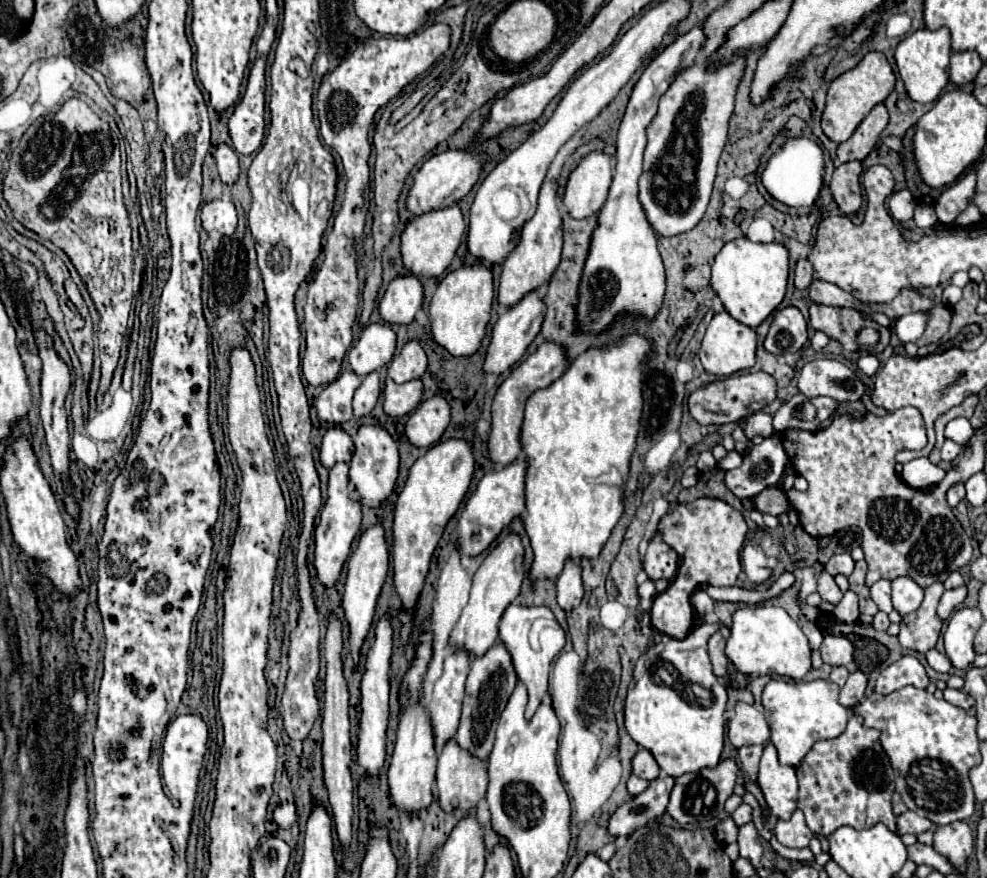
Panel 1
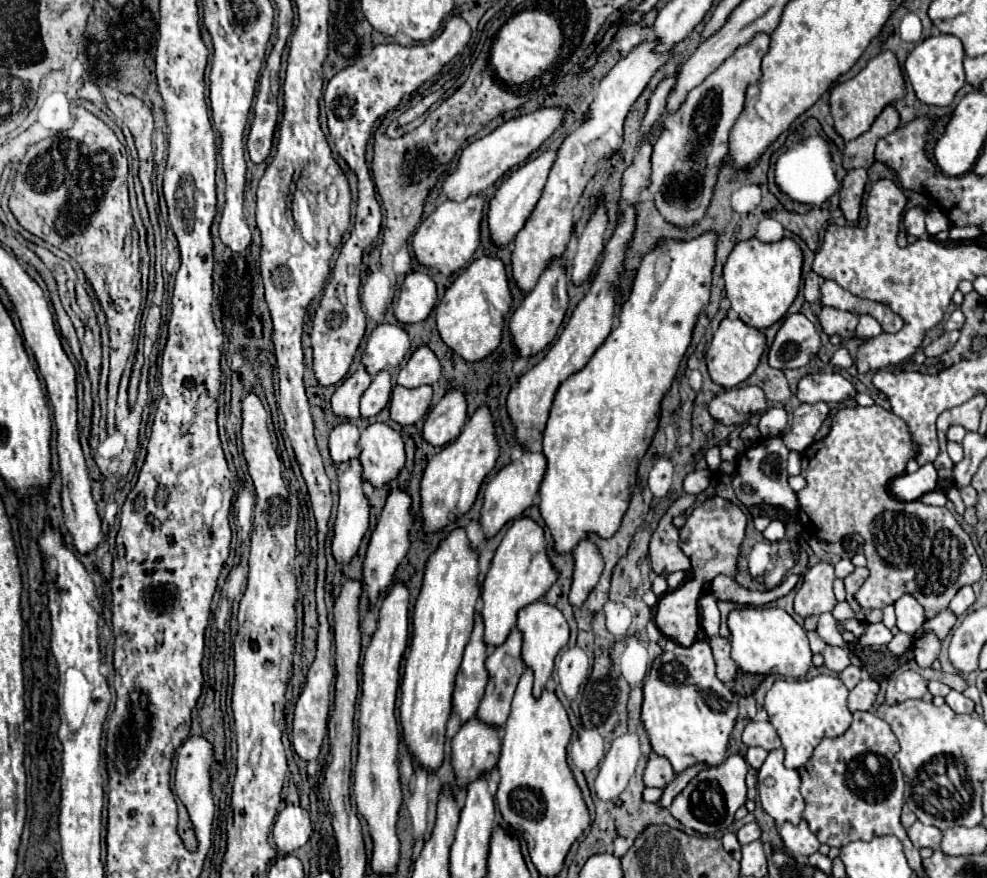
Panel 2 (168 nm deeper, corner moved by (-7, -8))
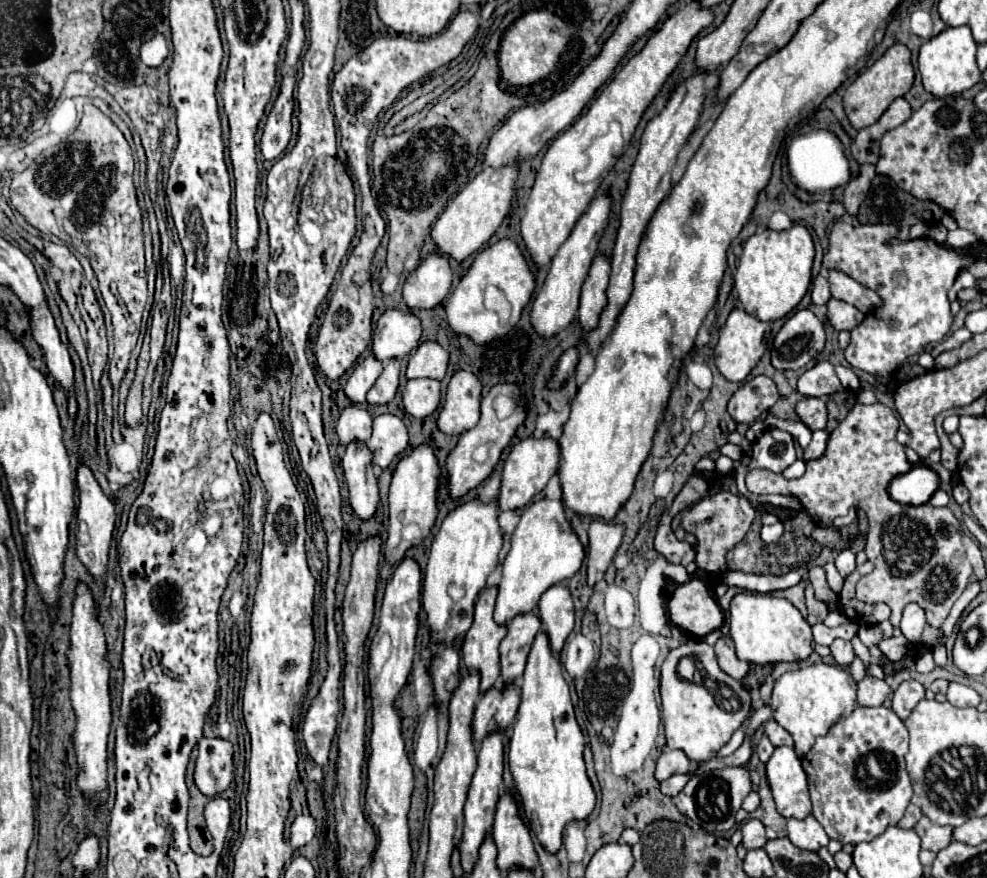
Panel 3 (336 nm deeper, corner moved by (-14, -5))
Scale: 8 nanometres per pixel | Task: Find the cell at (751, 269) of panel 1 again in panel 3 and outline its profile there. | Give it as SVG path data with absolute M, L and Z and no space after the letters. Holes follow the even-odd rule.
M793 224L793 228L783 232L773 232L763 228L743 242L743 254L739 256L739 266L735 270L735 290L743 310L761 322L773 322L787 316L805 296L811 284L813 266L813 240L805 226Z

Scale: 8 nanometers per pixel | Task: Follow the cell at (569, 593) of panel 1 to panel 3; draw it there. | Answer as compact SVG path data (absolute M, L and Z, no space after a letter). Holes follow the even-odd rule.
M593 520L589 526L589 558L587 558L587 584L593 588L607 572L613 556L621 544L623 526L603 524Z

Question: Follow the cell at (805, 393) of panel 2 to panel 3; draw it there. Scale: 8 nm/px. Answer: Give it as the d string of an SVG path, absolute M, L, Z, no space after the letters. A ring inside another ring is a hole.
M819 362L811 370L803 372L797 384L797 392L803 396L831 396L841 390L843 386L829 362Z

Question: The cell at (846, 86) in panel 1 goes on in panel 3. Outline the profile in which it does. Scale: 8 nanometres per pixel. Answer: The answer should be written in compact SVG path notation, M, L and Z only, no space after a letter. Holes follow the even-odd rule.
M893 44L871 68L867 68L855 78L851 86L847 86L843 94L843 108L851 126L855 130L861 130L875 124L897 96L905 96L909 92L909 88L913 86L913 76L915 72L911 66L909 50L903 44Z

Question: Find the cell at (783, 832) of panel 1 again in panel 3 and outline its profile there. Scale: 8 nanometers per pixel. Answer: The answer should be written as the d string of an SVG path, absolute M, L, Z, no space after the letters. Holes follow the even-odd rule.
M807 816L805 820L791 818L787 822L787 832L789 832L789 840L801 850L817 852L819 848L829 844L829 836L813 816Z

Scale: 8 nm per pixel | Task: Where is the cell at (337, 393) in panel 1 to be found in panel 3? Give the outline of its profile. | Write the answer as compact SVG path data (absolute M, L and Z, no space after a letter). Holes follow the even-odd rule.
M375 356L363 358L355 368L353 374L349 376L345 384L345 394L353 404L365 404L365 396L383 372L383 364Z

